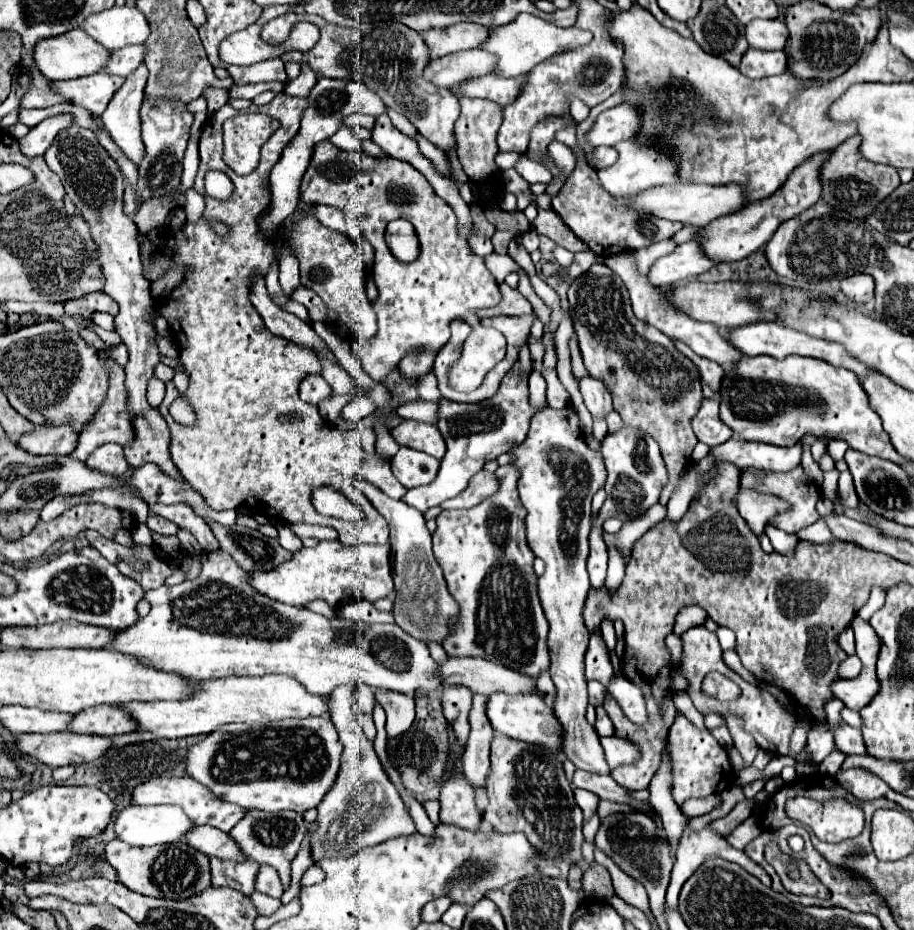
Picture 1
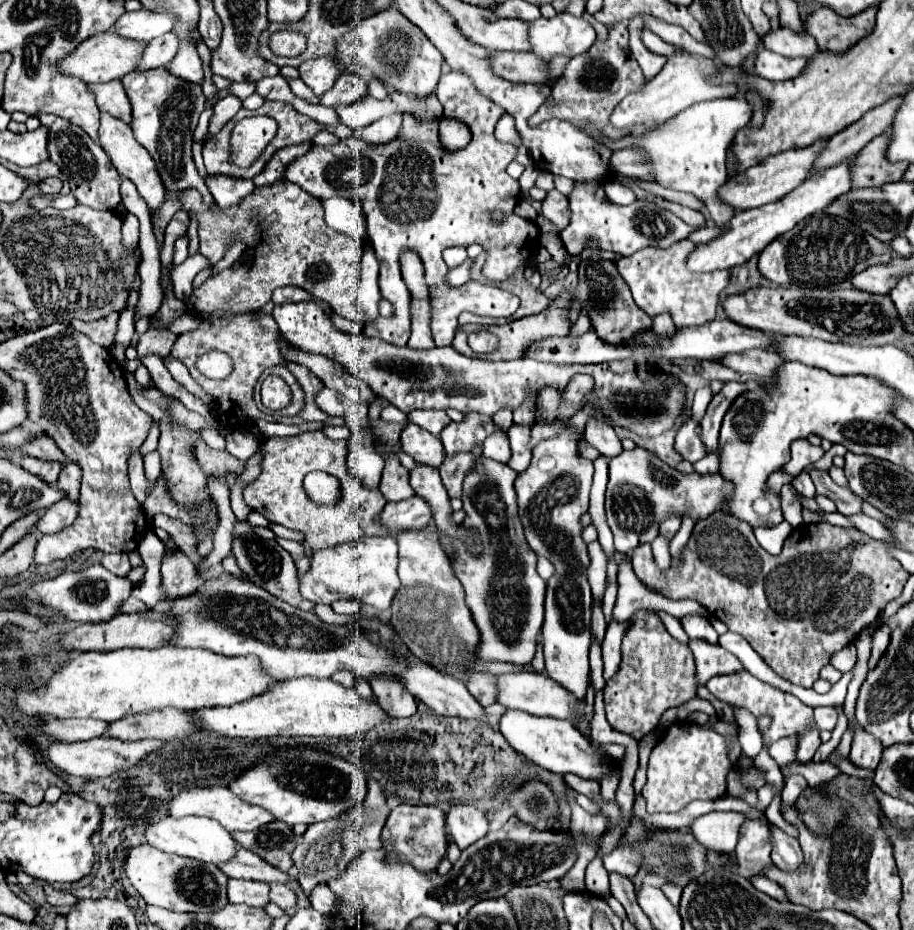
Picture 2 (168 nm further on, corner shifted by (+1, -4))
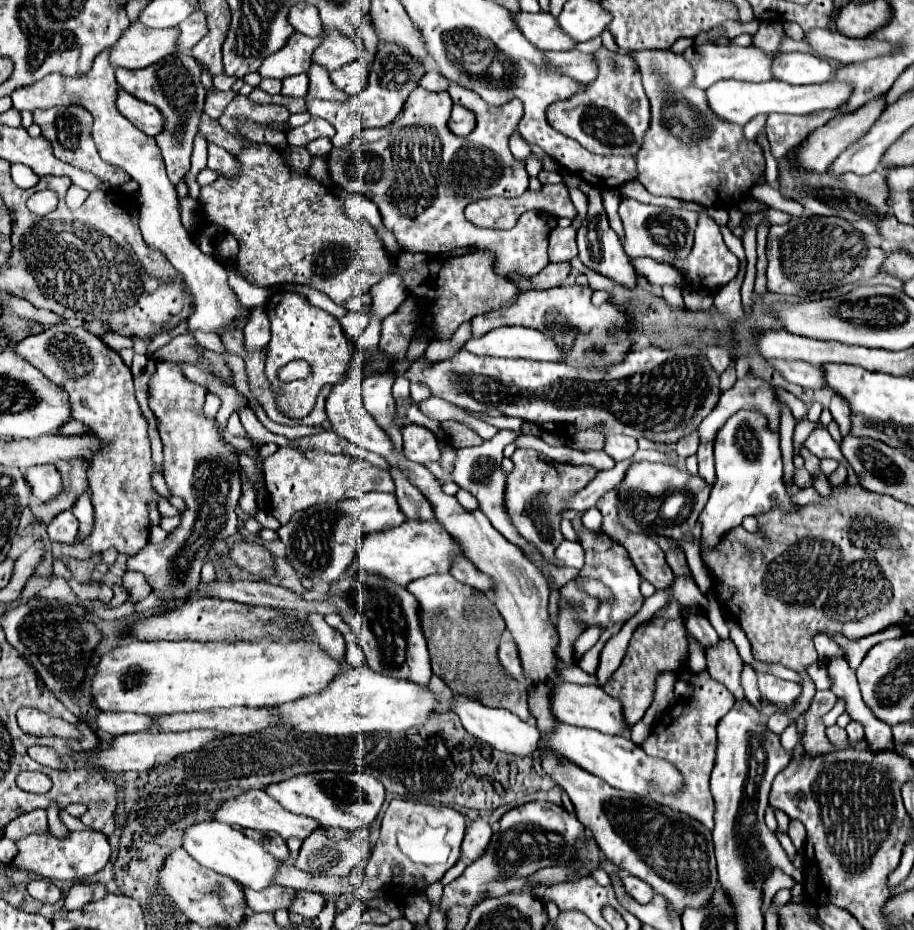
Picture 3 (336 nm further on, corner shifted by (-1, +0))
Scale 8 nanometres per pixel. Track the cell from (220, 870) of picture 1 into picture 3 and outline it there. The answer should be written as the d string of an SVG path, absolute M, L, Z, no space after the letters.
M272 885L264 891L244 889L244 893L246 893L248 907L254 913L274 913L278 909L290 909L292 897L296 897L296 891L282 885Z

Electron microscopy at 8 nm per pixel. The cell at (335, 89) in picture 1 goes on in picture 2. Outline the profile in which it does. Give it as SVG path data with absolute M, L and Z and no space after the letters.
M344 73L336 79L332 89L328 89L320 97L320 105L324 107L338 107L338 105L350 105L362 99L368 93L368 81L356 73Z

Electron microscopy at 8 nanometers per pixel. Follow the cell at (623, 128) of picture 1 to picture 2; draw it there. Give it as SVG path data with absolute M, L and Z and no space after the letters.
M674 53L668 57L668 63L664 69L650 79L642 91L630 93L626 99L622 99L616 109L610 115L610 123L614 129L630 129L634 133L642 133L654 125L664 123L666 119L678 115L682 109L700 103L700 101L710 101L718 97L734 97L738 93L736 87L732 85L710 85L706 83L706 75L714 73L722 65L718 59L706 59L700 55L690 55L690 53Z

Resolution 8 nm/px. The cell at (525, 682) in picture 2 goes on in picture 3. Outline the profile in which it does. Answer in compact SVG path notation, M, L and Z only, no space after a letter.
M558 683L552 691L552 713L568 725L576 727L588 727L596 729L600 733L608 735L622 735L630 727L622 715L622 707L618 699L612 699L608 693L604 693L602 687L594 685L574 685L574 683Z

